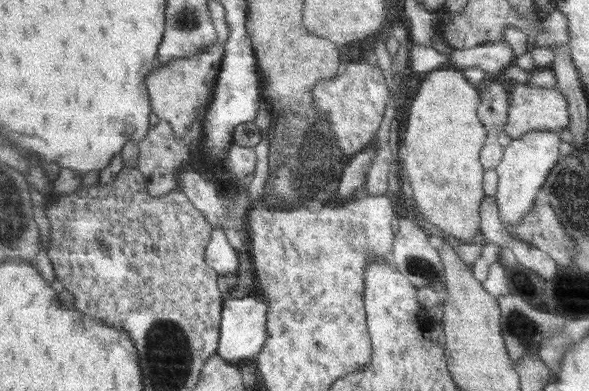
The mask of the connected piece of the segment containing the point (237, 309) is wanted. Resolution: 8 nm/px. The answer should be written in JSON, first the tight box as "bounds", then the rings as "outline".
{"bounds":[217,293,270,366],"outline":[[[255,293],[244,298],[230,297],[224,300],[223,320],[219,338],[219,351],[217,352],[227,363],[240,366],[262,352],[268,340],[268,312],[270,305],[263,297]]]}

